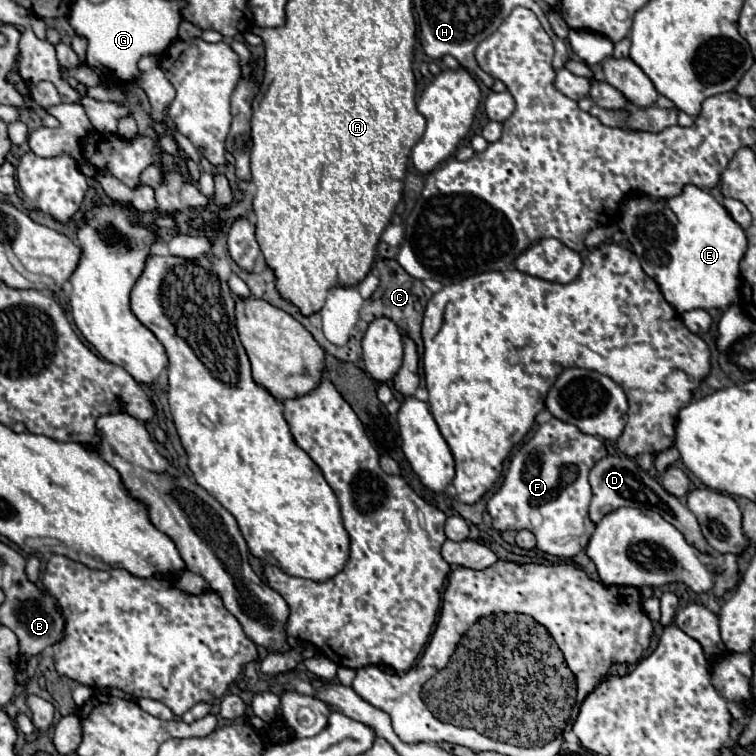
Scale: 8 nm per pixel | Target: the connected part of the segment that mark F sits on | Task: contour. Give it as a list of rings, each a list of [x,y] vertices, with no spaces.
[[[555,417],[543,423],[535,435],[513,453],[501,487],[487,501],[493,527],[499,531],[527,529],[535,535],[539,551],[561,559],[573,559],[585,549],[595,529],[587,513],[587,475],[605,455],[605,445],[597,437],[581,433],[575,425]]]

